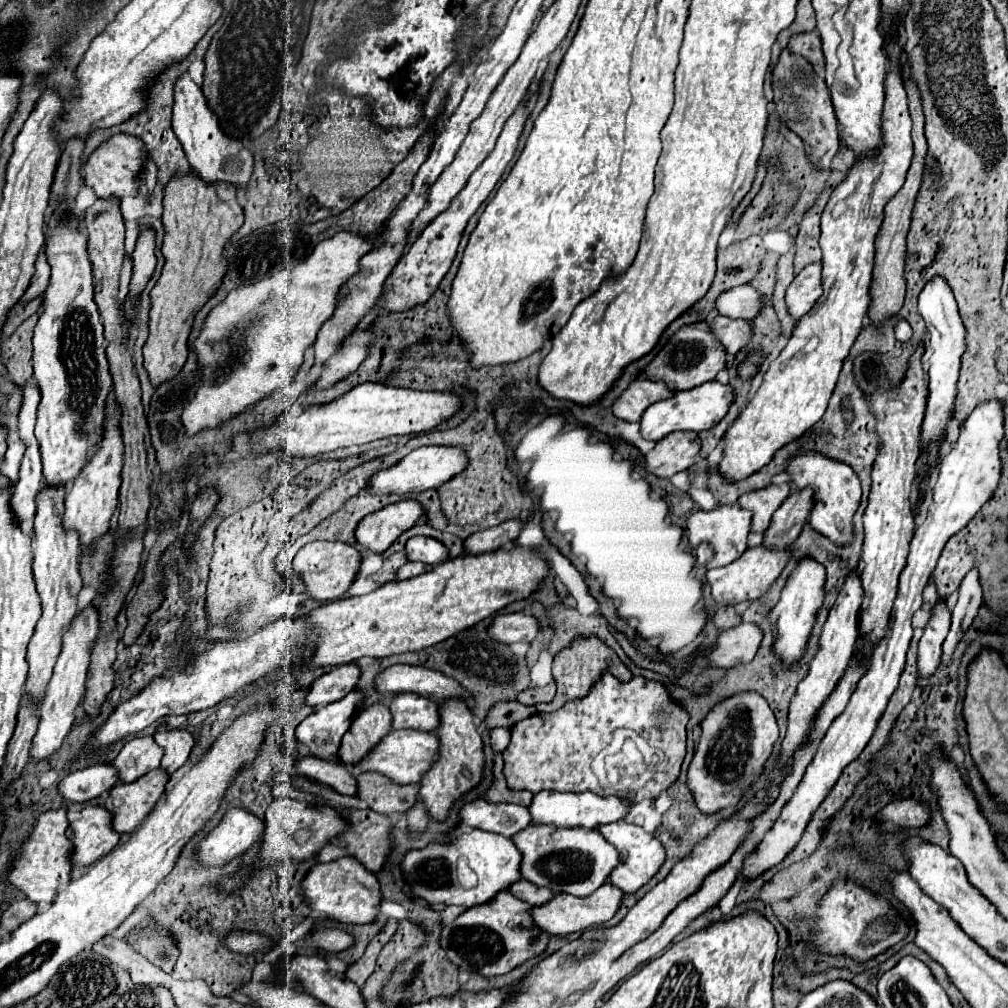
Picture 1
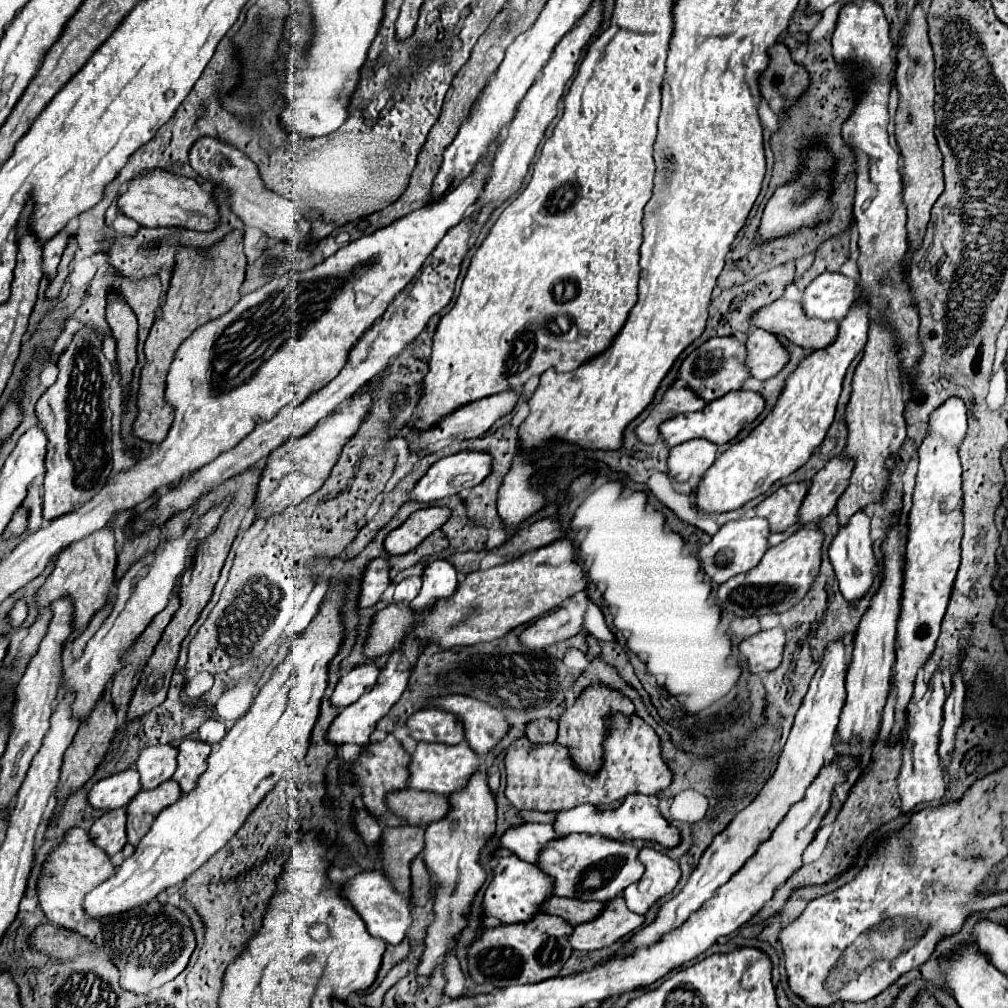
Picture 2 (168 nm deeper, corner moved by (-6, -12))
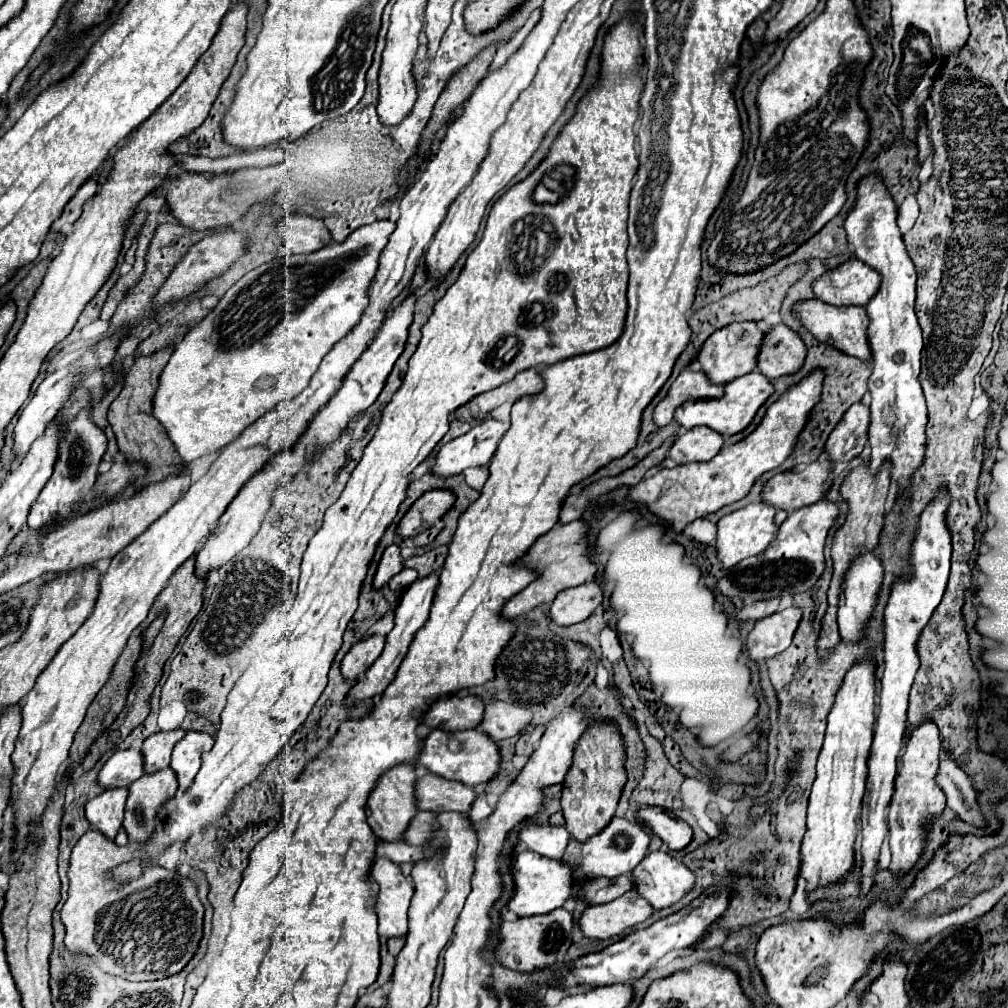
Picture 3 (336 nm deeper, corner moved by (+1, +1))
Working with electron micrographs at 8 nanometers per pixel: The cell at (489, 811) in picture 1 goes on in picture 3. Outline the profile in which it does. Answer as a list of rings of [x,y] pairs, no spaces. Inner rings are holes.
[[[530,824],[520,832],[520,840],[528,846],[528,850],[538,852],[546,858],[562,860],[564,850],[568,846],[570,834],[564,826],[538,826]]]

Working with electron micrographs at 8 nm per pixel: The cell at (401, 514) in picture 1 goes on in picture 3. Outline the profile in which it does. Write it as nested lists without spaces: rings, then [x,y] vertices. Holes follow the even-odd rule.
[[[444,488],[428,490],[410,506],[396,532],[404,538],[418,536],[420,532],[428,530],[436,520],[440,520],[454,506],[454,500],[456,496],[452,490],[444,490]]]

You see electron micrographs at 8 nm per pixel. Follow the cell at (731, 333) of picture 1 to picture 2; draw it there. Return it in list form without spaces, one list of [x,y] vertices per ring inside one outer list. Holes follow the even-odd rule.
[[[755,329],[745,333],[745,365],[751,377],[765,381],[781,371],[781,367],[789,361],[787,349],[777,341],[777,337],[765,329]]]

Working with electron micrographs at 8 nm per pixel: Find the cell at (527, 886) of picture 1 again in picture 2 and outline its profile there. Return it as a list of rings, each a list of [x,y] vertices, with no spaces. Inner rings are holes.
[[[549,897],[543,903],[545,913],[549,915],[559,915],[563,917],[567,923],[571,925],[579,925],[583,921],[591,921],[595,919],[605,903],[599,901],[579,901],[579,899],[569,899],[569,897]]]

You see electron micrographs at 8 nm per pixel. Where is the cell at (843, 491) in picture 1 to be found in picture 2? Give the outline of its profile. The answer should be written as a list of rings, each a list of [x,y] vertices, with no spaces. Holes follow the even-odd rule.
[[[861,509],[859,513],[855,513],[855,517],[851,517],[851,521],[847,525],[839,525],[837,535],[833,537],[833,541],[829,545],[829,559],[837,573],[839,589],[849,603],[855,603],[857,599],[861,599],[873,581],[873,565],[877,561],[873,557],[871,543],[873,541],[869,537],[869,515],[865,513],[865,509]]]

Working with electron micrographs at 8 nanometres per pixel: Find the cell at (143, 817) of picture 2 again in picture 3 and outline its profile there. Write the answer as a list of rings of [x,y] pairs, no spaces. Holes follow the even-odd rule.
[[[164,768],[156,774],[144,774],[130,784],[130,796],[126,802],[124,830],[128,840],[142,846],[154,832],[158,810],[164,802],[172,800],[178,790],[178,780],[172,768]]]

